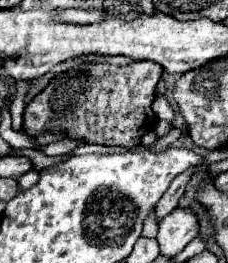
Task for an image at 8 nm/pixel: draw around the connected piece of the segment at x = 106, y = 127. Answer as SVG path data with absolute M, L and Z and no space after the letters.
M134 61L130 65L78 65L56 75L42 93L24 109L24 131L34 137L44 131L66 131L72 139L88 139L100 145L134 147L144 133L154 131L158 117L152 111L156 85L162 67L154 61Z

